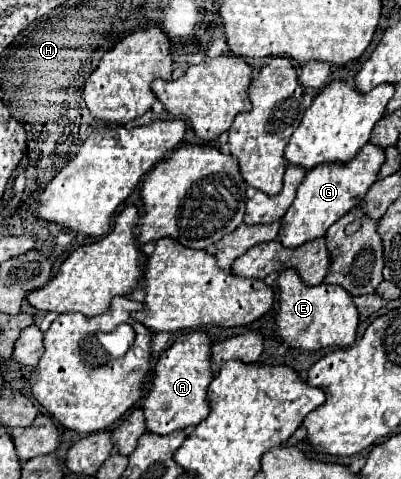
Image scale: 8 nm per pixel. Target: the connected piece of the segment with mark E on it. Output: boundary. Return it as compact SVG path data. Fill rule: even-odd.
M286 268L280 272L276 280L278 288L278 300L280 300L280 312L276 314L276 334L280 336L280 316L282 316L282 340L288 342L292 348L300 350L320 350L326 346L340 346L346 348L354 342L356 330L358 330L358 308L352 302L352 296L338 286L338 284L316 284L308 286L304 284L302 276L296 268Z

